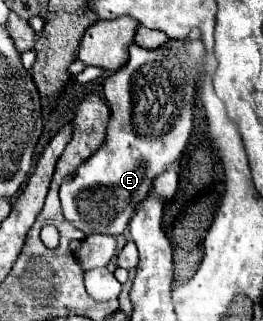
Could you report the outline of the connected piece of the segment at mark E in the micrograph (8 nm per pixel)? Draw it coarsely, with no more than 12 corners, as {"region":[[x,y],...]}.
{"region":[[202,40],[130,46],[64,218],[122,234],[192,130]]}

